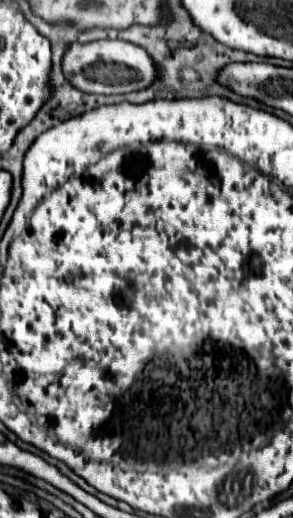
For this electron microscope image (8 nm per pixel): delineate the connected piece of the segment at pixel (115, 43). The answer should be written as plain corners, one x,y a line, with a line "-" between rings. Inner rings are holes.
98,40
80,44
70,44
64,56
64,74
66,78
82,92
88,94
128,94
150,88
158,76
160,68
154,58
140,46
124,40

